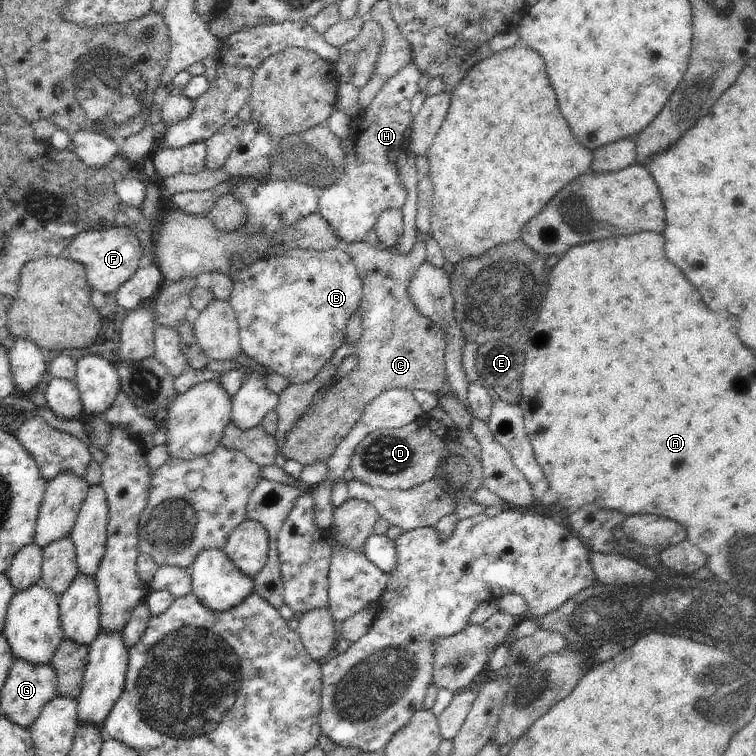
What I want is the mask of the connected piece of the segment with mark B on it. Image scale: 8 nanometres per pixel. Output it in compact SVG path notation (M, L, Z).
M343 246L322 251L296 248L296 250L290 250L286 254L280 254L280 256L272 256L268 252L268 254L264 255L264 258L249 262L246 266L242 266L239 271L232 272L229 277L232 278L232 284L234 284L229 303L234 309L234 312L236 312L239 322L240 348L244 359L252 359L257 364L266 367L270 373L279 374L280 376L284 376L284 378L288 378L288 382L291 385L310 382L310 380L314 380L320 374L320 370L324 370L324 366L332 360L335 352L344 344L346 340L347 322L350 320L350 316L359 310L359 302L363 295L363 284L356 265Z

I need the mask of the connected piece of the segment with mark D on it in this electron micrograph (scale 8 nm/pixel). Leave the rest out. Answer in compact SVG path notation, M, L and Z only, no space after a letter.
M423 413L402 428L380 428L365 436L356 447L350 468L356 479L370 486L408 490L436 477L446 440L430 430L429 416Z

